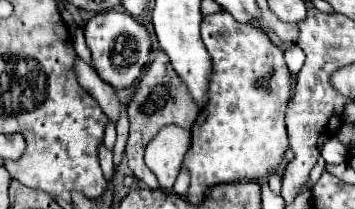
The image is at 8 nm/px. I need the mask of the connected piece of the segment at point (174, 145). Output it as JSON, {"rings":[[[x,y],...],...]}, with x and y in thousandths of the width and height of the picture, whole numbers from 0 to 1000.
{"rings":[[[465,603],[420,679],[408,718],[408,785],[442,842],[454,909],[482,909],[504,833],[521,727],[538,699],[538,632],[504,603]]]}

